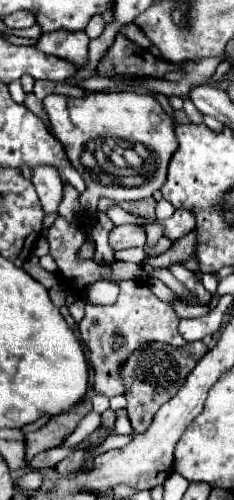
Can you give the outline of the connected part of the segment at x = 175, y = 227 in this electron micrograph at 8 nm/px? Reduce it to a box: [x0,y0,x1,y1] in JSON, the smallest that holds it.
[160,208,196,240]

